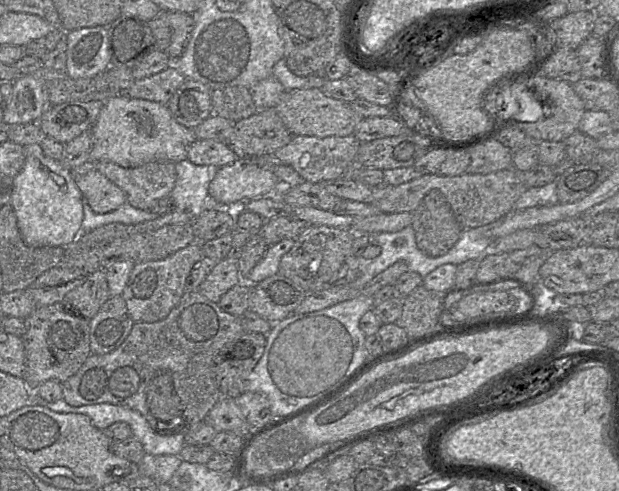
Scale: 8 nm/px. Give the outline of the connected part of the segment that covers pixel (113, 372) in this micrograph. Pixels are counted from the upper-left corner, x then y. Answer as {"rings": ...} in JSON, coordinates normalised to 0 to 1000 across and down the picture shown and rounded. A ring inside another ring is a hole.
{"rings":[[[321,591],[299,595],[265,650],[247,658],[218,656],[191,709],[173,721],[145,721],[128,754],[100,778],[100,813],[120,829],[152,823],[205,829],[233,847],[249,876],[299,882],[304,872],[331,857],[339,835],[357,815],[359,804],[351,784],[349,725],[393,678],[384,644],[360,633],[354,619],[336,611]],[[257,754],[276,758],[279,794],[270,831],[241,835],[236,825],[236,790]]]}

